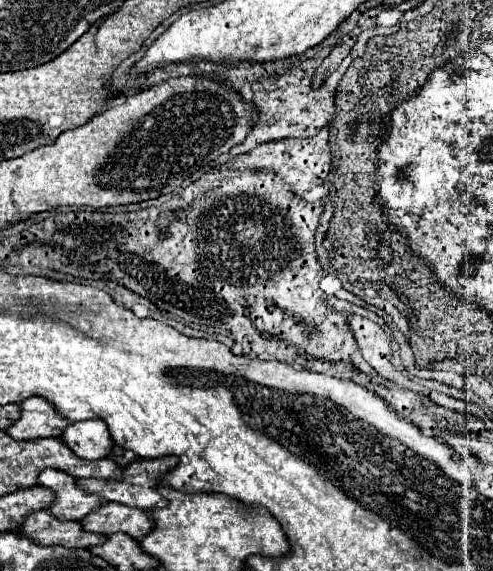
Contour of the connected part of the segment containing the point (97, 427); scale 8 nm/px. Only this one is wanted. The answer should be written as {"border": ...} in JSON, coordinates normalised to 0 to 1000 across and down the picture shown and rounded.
{"border":[[[154,737],[126,755],[126,772],[166,804],[207,804],[227,790],[227,769],[207,737]]]}

